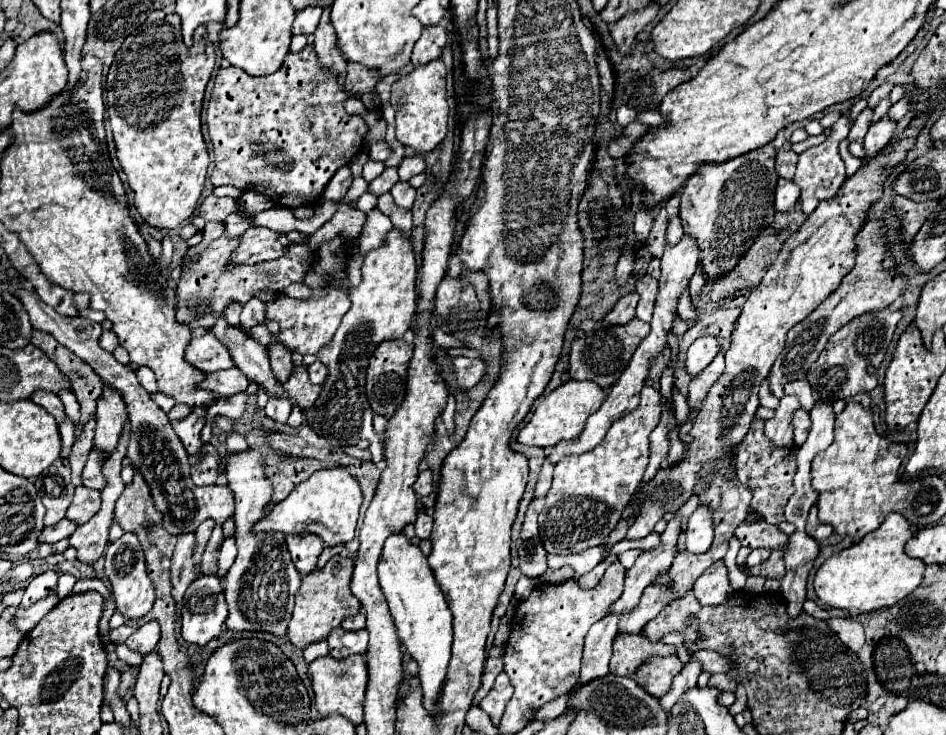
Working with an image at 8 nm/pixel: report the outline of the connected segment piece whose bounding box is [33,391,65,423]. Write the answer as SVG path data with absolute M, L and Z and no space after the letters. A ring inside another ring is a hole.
M37 391L37 395L33 395L33 401L37 403L37 405L41 405L45 411L49 411L53 417L55 417L55 421L57 423L61 423L63 419L65 419L65 411L63 411L63 403L61 403L61 399L57 397L57 395L49 395L47 391L43 393L39 393Z

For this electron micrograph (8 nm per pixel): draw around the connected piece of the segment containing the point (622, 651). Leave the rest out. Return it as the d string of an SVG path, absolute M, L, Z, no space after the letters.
M617 635L613 641L613 657L611 657L611 673L629 677L645 663L647 657L653 655L669 655L677 651L673 645L665 643L649 643L643 635Z

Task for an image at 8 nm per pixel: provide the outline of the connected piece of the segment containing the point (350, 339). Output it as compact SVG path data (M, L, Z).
M397 229L389 231L385 247L365 255L361 273L361 285L351 289L351 309L345 313L333 339L315 353L315 357L327 365L329 373L317 401L305 411L305 421L335 449L357 445L361 439L367 439L371 443L371 455L379 455L381 459L383 441L373 431L373 411L365 395L365 373L377 345L387 339L401 339L415 313L417 265L411 241Z

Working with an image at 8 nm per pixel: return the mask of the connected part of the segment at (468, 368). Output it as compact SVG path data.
M451 357L451 367L459 387L471 389L477 381L481 381L485 371L485 361L469 359L469 357Z

